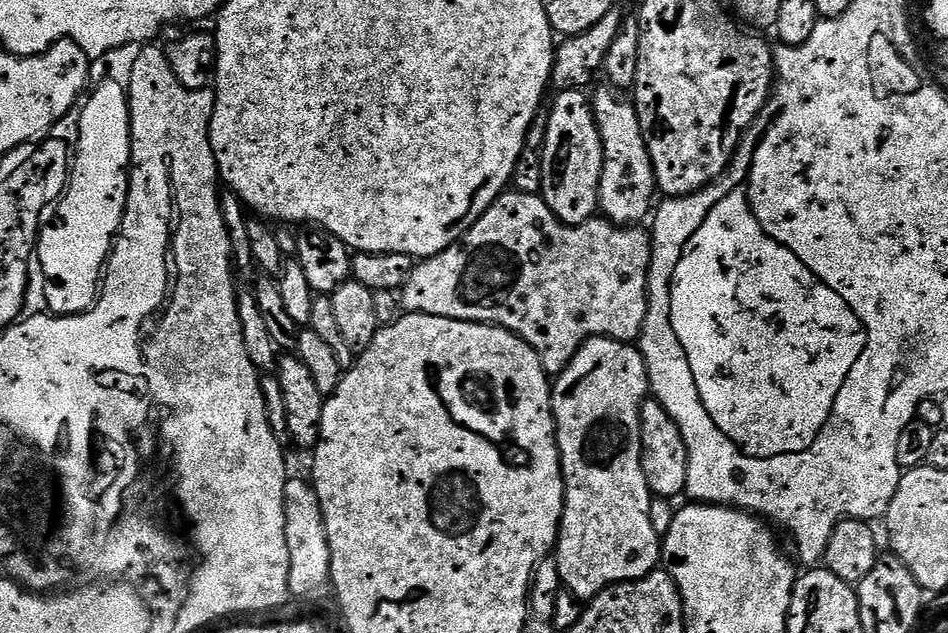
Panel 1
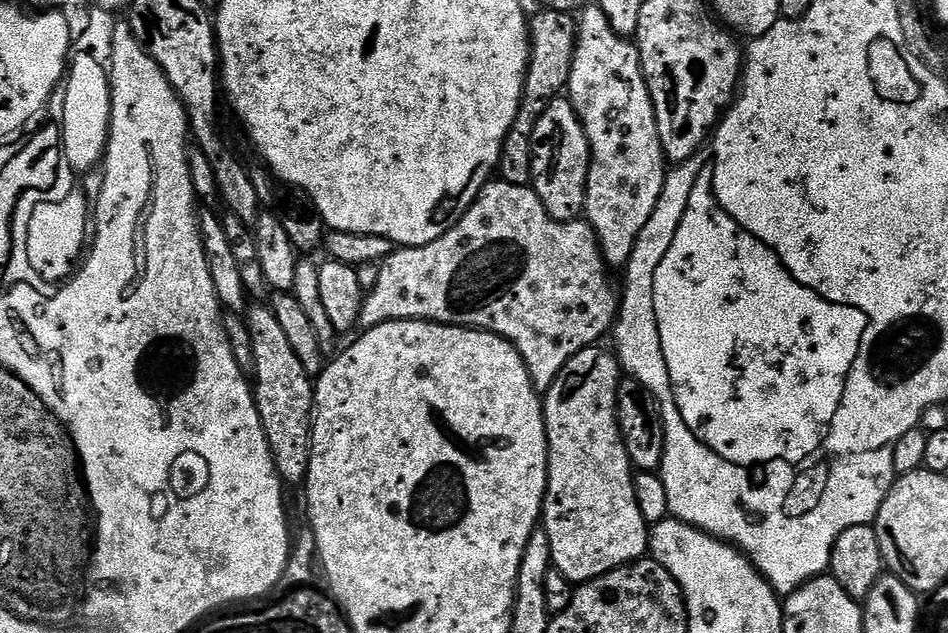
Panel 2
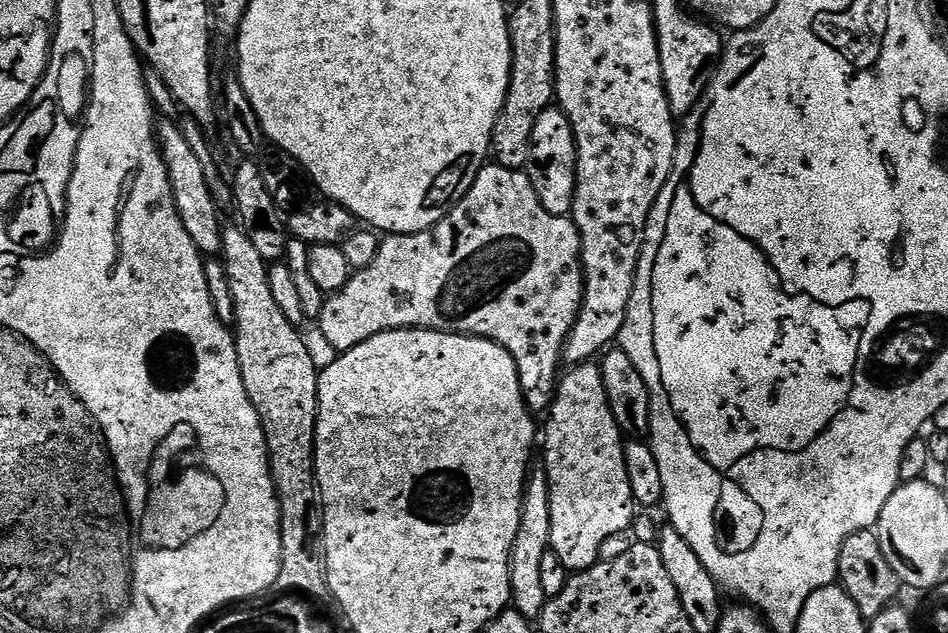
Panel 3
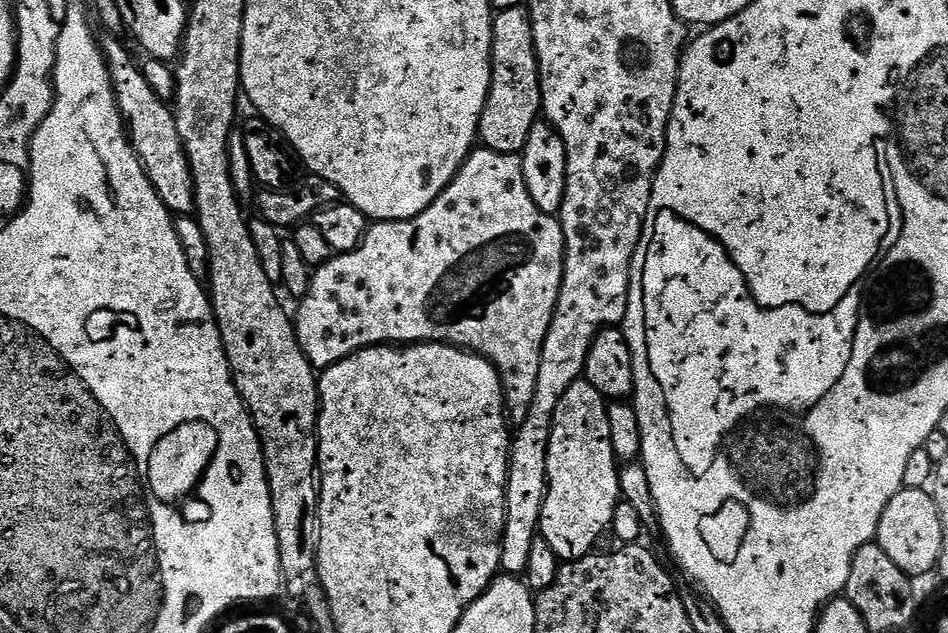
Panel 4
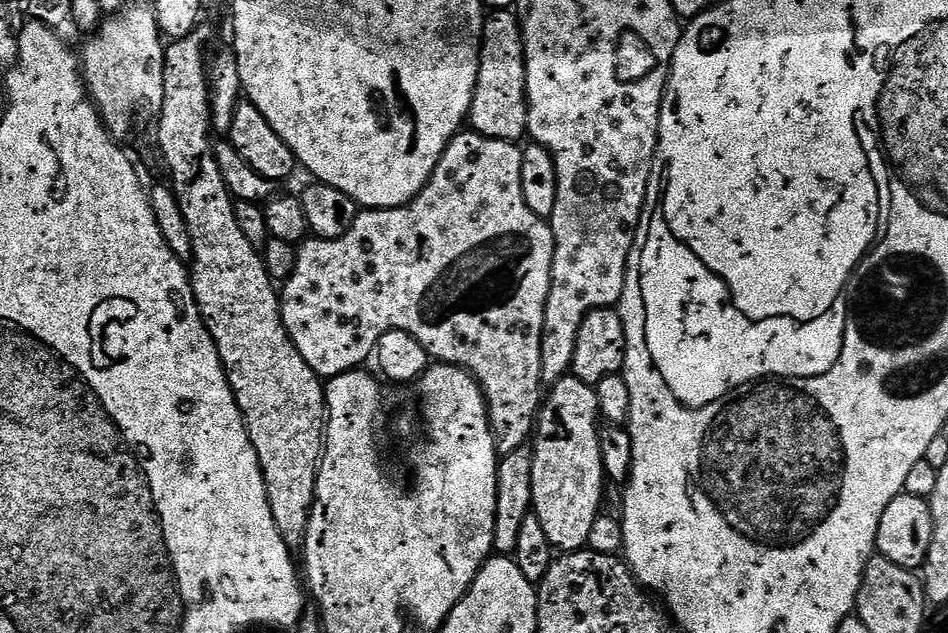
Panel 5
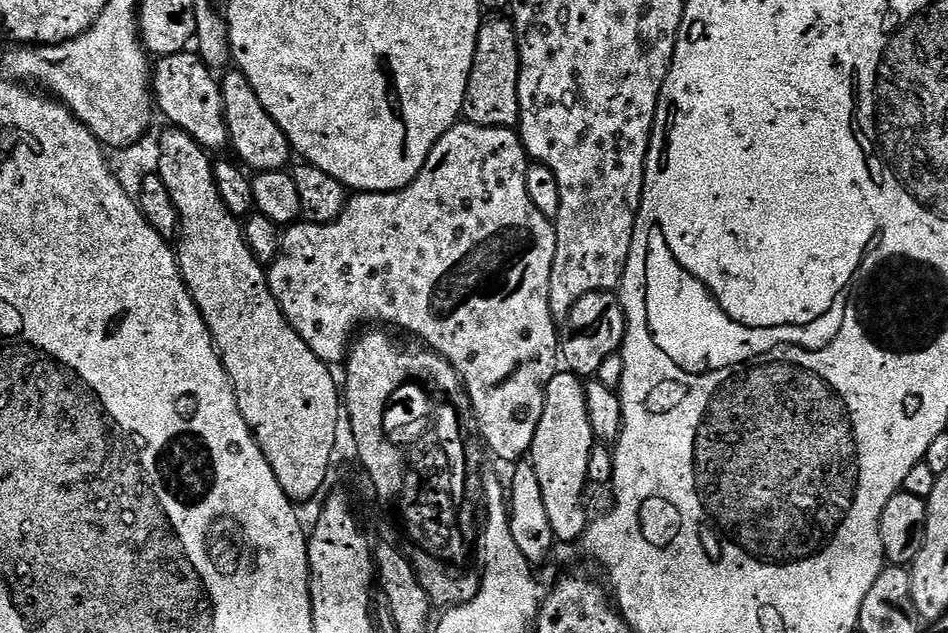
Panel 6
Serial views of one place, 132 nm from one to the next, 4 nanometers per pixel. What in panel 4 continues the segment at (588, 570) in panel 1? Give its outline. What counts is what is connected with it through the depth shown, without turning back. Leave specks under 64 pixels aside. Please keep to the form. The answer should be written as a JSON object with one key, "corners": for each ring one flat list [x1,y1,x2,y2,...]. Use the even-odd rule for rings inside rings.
{"corners":[[581,378,562,394,558,410,554,410,554,422,550,434,550,450,546,458,548,467,548,493,542,506,539,535,550,542,550,550,560,557,561,561,581,560,589,555,600,540,603,532,607,533,612,526,614,510,622,502,620,494,620,468,611,445,610,418,604,396,590,386,586,378]]}

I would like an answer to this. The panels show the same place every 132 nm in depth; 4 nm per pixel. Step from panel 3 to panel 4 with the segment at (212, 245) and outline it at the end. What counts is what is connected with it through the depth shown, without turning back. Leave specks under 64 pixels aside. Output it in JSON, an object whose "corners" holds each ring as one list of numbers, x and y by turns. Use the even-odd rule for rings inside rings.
{"corners":[[109,34,101,39,101,48,111,72,116,101,119,103,129,140,168,211,176,216,189,215,195,209,196,187,193,186,193,172,178,132,175,111,154,92,135,57,131,56,124,45,126,44,121,39]]}

